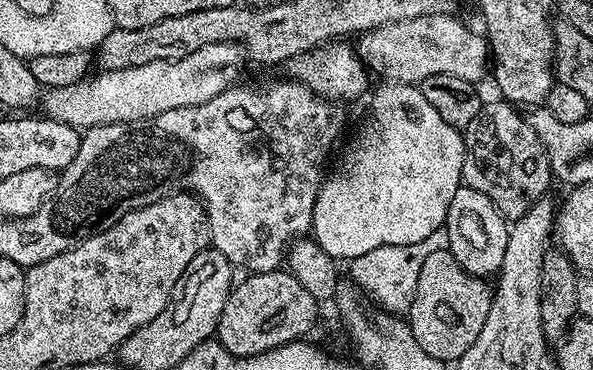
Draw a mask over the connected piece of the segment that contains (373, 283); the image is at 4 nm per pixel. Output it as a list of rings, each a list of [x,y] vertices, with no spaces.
[[[442,227],[431,231],[427,239],[419,239],[419,243],[375,247],[375,251],[367,251],[367,255],[352,258],[348,262],[349,271],[357,280],[356,288],[376,308],[390,315],[405,315],[415,299],[415,287],[419,283],[419,271],[423,271],[423,263],[430,255],[435,255],[435,251],[448,248],[447,231]]]

